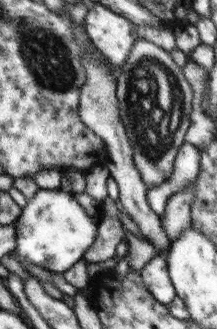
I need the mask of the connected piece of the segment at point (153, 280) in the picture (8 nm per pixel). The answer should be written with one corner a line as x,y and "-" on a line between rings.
156,256
140,271
141,278
154,299
169,304
177,295
171,282
166,258

